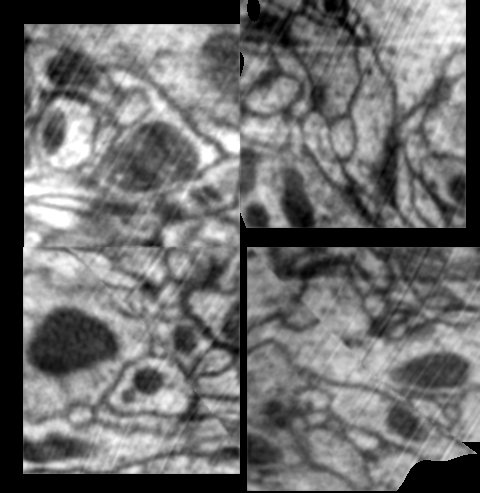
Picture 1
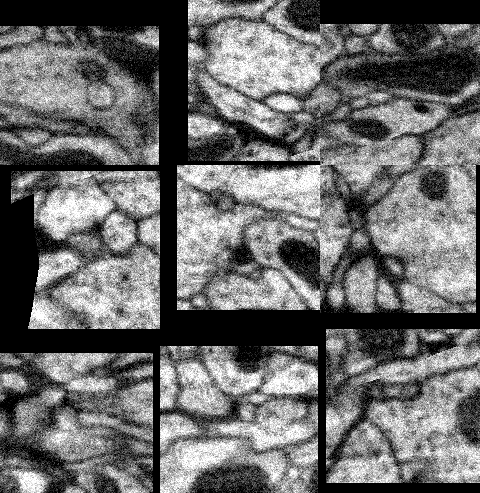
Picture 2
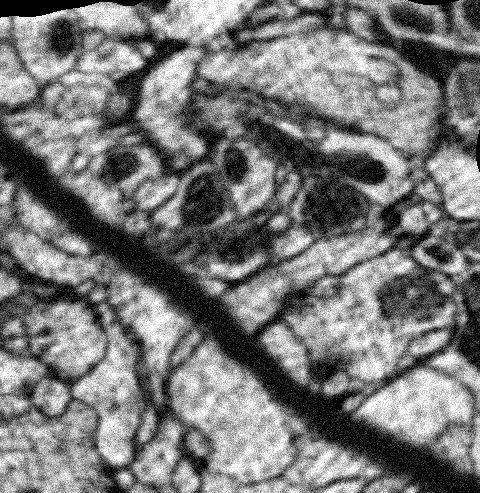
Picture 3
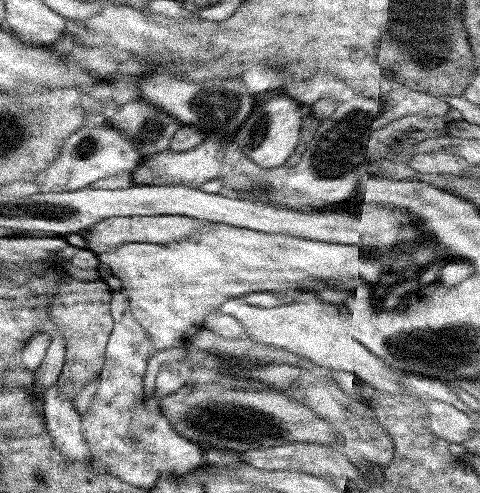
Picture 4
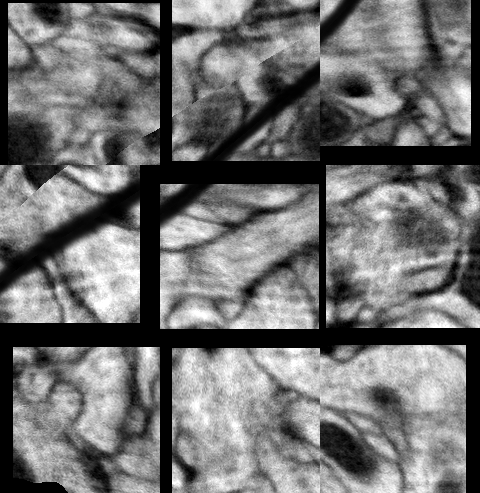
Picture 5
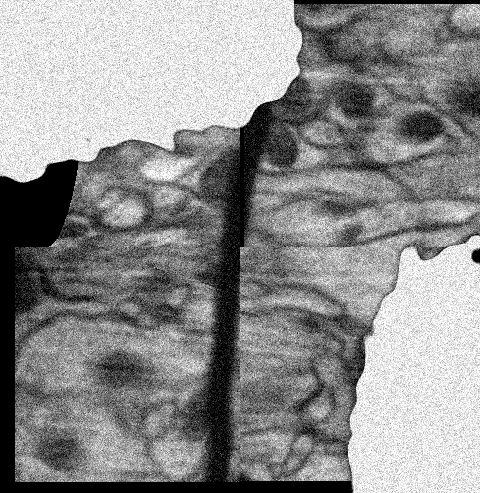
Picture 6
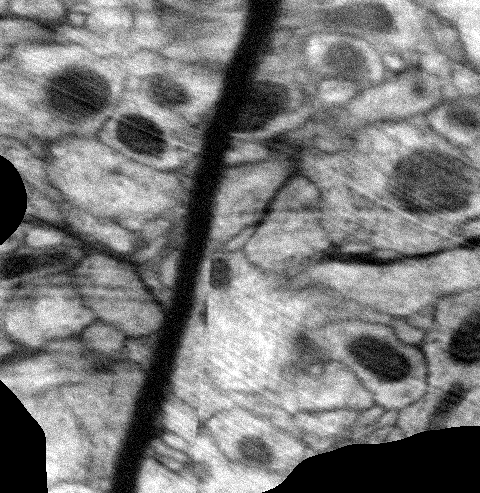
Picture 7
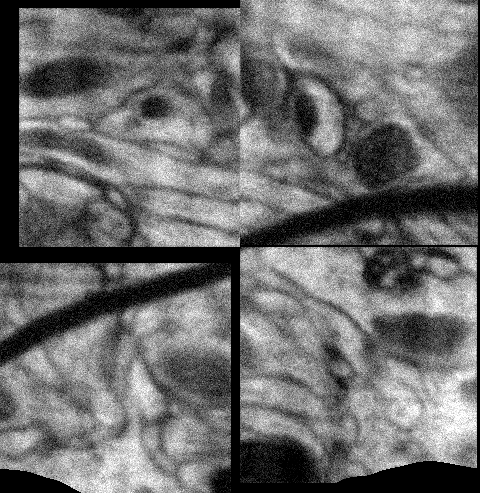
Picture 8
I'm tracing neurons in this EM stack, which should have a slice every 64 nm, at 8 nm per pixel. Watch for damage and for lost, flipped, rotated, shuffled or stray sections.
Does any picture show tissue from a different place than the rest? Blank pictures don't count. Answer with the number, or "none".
none

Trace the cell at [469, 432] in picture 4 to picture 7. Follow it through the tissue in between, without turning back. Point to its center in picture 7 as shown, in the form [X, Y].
[393, 369]

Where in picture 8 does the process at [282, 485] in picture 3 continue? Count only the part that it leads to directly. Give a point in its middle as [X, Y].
[184, 435]

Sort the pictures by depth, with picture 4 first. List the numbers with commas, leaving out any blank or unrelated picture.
4, 8, 1, 6, 5, 3, 2, 7

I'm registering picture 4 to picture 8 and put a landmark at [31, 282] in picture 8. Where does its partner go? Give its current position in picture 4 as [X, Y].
[55, 296]

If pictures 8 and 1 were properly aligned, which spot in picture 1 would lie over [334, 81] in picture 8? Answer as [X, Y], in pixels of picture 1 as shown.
[89, 94]

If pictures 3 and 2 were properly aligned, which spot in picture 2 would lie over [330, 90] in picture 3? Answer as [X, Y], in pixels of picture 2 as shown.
[47, 96]

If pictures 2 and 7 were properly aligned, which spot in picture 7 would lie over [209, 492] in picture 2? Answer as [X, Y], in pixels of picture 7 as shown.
[61, 99]

